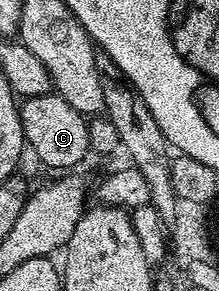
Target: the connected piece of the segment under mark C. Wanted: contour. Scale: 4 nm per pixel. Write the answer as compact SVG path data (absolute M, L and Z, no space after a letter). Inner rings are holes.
M55 91L37 97L25 97L19 102L20 122L27 146L48 167L68 171L70 167L82 162L89 156L90 145L87 118L74 111L66 99L62 99Z

